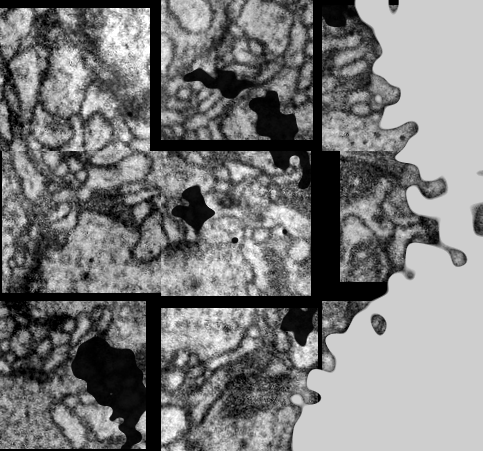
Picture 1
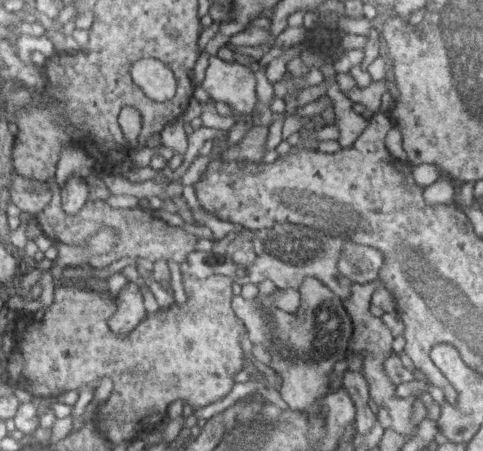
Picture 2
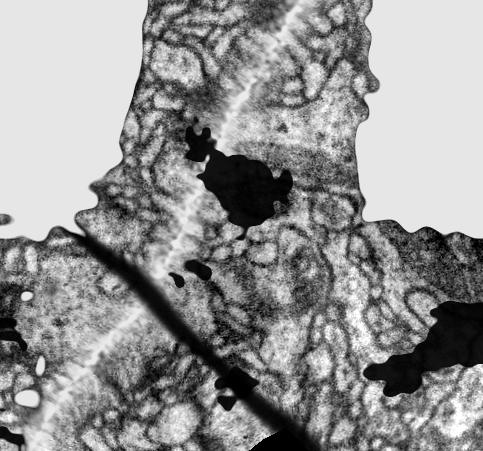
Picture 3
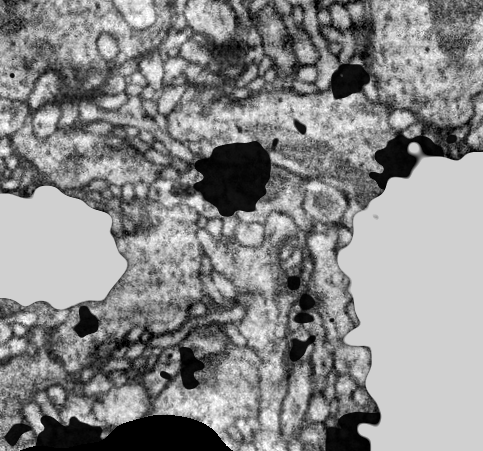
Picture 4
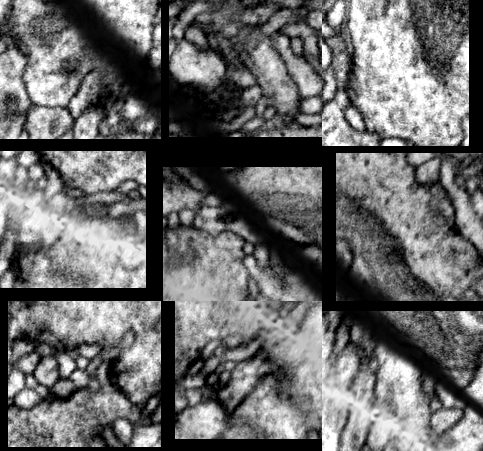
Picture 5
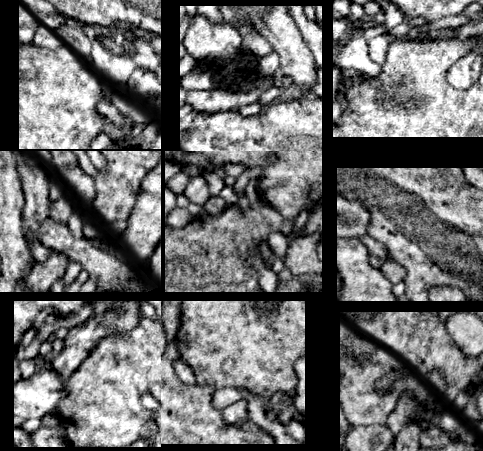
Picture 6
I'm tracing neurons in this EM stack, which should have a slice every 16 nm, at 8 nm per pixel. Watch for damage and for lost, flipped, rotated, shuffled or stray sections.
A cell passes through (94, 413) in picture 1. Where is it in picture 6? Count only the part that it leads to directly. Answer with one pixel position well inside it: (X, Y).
(302, 258)

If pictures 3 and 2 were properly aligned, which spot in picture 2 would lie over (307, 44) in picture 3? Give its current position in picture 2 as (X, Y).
(347, 95)

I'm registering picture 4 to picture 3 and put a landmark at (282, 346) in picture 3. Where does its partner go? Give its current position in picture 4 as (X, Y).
(262, 325)

